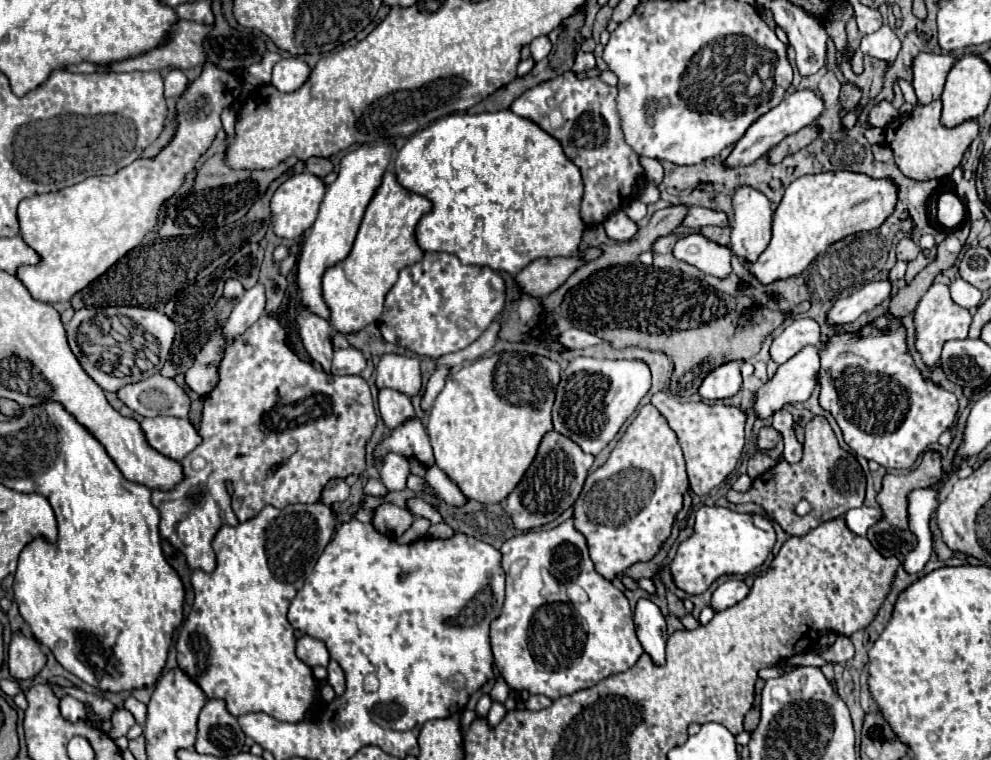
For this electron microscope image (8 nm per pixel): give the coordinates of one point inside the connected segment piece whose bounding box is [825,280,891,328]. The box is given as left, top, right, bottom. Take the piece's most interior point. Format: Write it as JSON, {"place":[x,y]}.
{"place":[845,310]}

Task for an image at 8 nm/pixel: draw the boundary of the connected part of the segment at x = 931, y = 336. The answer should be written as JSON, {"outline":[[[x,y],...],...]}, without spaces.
{"outline":[[[933,284],[927,294],[921,298],[913,312],[913,324],[915,324],[915,348],[921,354],[923,364],[929,370],[935,370],[941,366],[941,350],[947,340],[961,340],[967,338],[967,330],[971,324],[971,314],[967,308],[961,308],[955,304],[949,296],[949,288],[945,284]]]}

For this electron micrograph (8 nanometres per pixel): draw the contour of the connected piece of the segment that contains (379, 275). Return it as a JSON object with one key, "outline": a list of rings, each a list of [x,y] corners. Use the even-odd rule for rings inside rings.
{"outline":[[[387,172],[379,192],[373,196],[359,226],[355,244],[349,256],[327,268],[321,278],[321,294],[329,308],[329,324],[341,332],[351,334],[363,330],[367,324],[379,320],[383,310],[383,296],[395,284],[399,268],[415,264],[423,250],[415,242],[415,224],[431,210],[431,202],[419,194],[405,190],[393,172]]]}

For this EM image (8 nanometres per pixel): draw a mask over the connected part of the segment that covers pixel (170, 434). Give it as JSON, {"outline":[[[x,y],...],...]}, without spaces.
{"outline":[[[173,416],[143,418],[139,426],[153,450],[177,462],[183,460],[191,450],[195,450],[201,440],[189,420],[179,420]]]}

